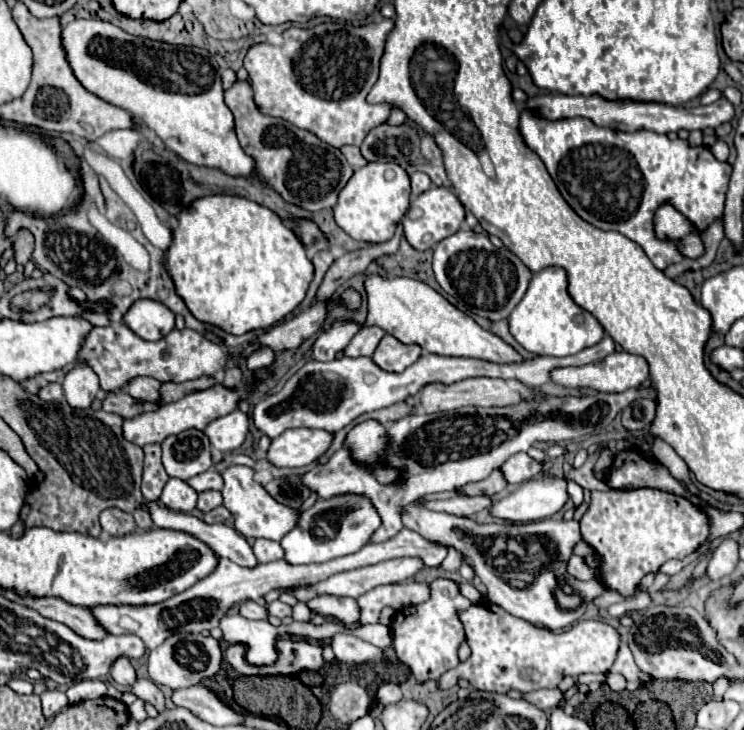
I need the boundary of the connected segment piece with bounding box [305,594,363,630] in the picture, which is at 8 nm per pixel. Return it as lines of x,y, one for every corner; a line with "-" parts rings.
321,594
321,596
313,596
305,604
307,604
307,608
313,614
319,614
323,618
327,618
327,616
337,618
339,624
343,628
347,628
347,630
357,630
357,628
363,626
359,622
359,606
357,606
357,600
355,598

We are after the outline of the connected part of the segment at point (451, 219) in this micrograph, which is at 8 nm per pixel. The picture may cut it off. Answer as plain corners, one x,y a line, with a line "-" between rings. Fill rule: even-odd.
433,186
433,188
429,188
427,192
419,194
419,196
411,202
411,206
409,206
409,210
407,210
405,218
403,218
403,230
405,230
407,242
409,242
415,250
429,250
429,248
433,248
437,242
441,242
443,238
455,234
455,232
461,228
463,220
465,220
465,208
463,208
463,204
457,200
455,192
449,190
449,188

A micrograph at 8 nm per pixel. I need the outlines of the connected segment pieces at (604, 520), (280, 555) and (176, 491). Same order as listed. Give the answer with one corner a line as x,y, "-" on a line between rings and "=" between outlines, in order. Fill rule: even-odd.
605,490
605,492
591,492
591,504
581,518
581,536
587,542
597,558
599,558
599,572
597,578
605,584
605,588
615,590
617,594
629,598
635,594
639,582
649,572
659,572
659,562
667,562
673,558
685,558
699,548
699,542
707,540
709,524
705,512
695,508
685,498
675,498
673,494
663,494
661,490
=
255,540
253,544
253,552
255,556
259,558
259,562
275,562
275,560
283,560
285,558
285,550
281,548
279,542
273,542
273,540
=
171,478
167,482
167,486
163,488
159,502
163,506
167,506
169,510
187,514
187,512
193,512
197,506
197,492
187,482
183,482
179,478

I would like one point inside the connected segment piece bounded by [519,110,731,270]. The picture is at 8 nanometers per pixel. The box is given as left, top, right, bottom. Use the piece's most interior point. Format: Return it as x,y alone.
615,180

